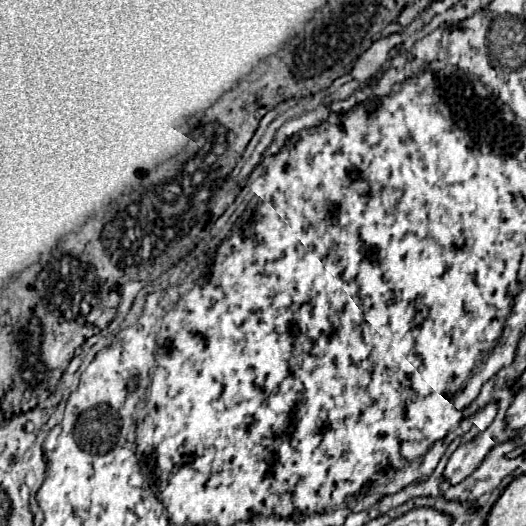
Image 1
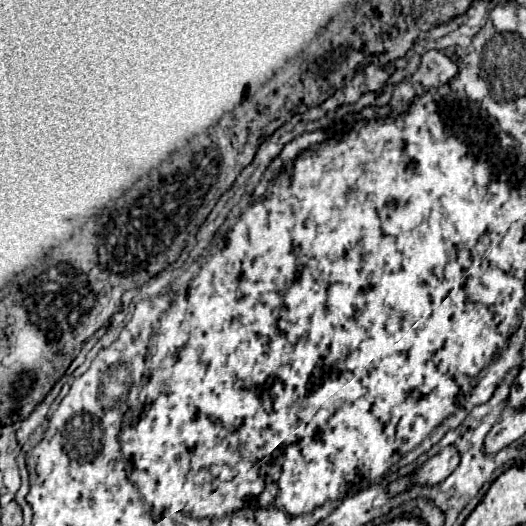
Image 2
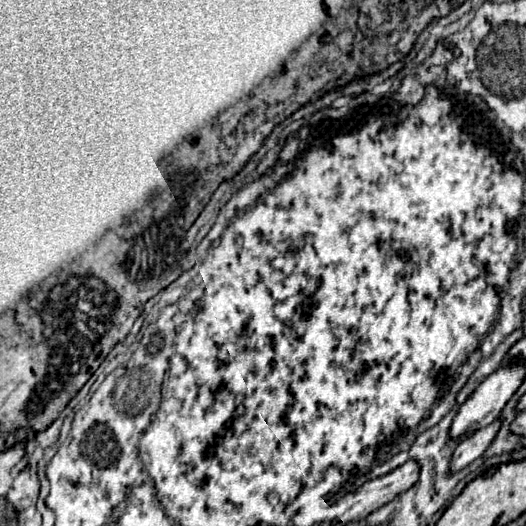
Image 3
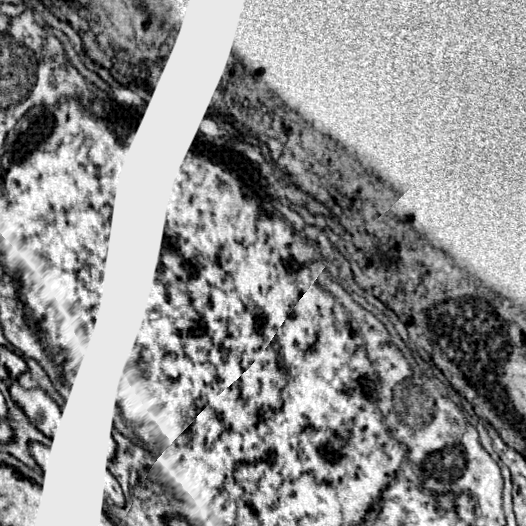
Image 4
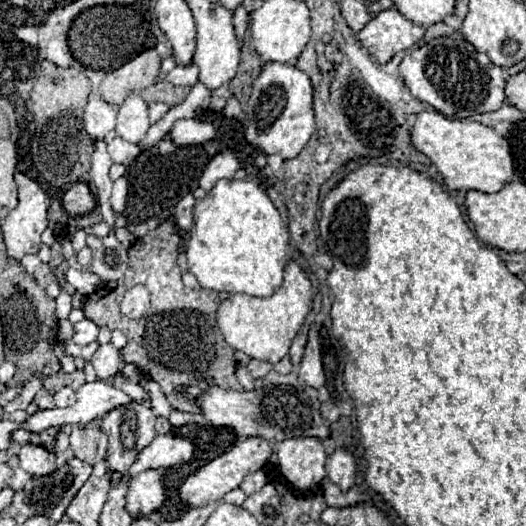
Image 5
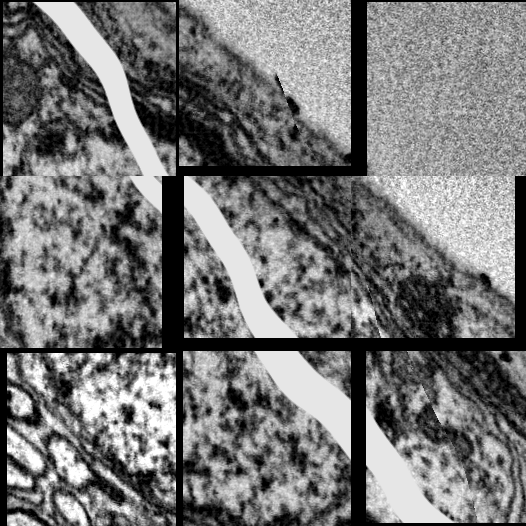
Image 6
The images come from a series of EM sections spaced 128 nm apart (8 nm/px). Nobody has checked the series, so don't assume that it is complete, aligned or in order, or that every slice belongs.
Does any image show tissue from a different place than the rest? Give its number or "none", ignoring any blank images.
5

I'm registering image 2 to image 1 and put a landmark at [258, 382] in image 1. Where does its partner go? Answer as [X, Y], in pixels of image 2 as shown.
[242, 383]

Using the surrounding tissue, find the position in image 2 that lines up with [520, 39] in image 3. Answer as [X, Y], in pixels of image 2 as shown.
[518, 56]

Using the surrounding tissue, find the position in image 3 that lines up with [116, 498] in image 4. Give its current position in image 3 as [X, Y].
[431, 492]

